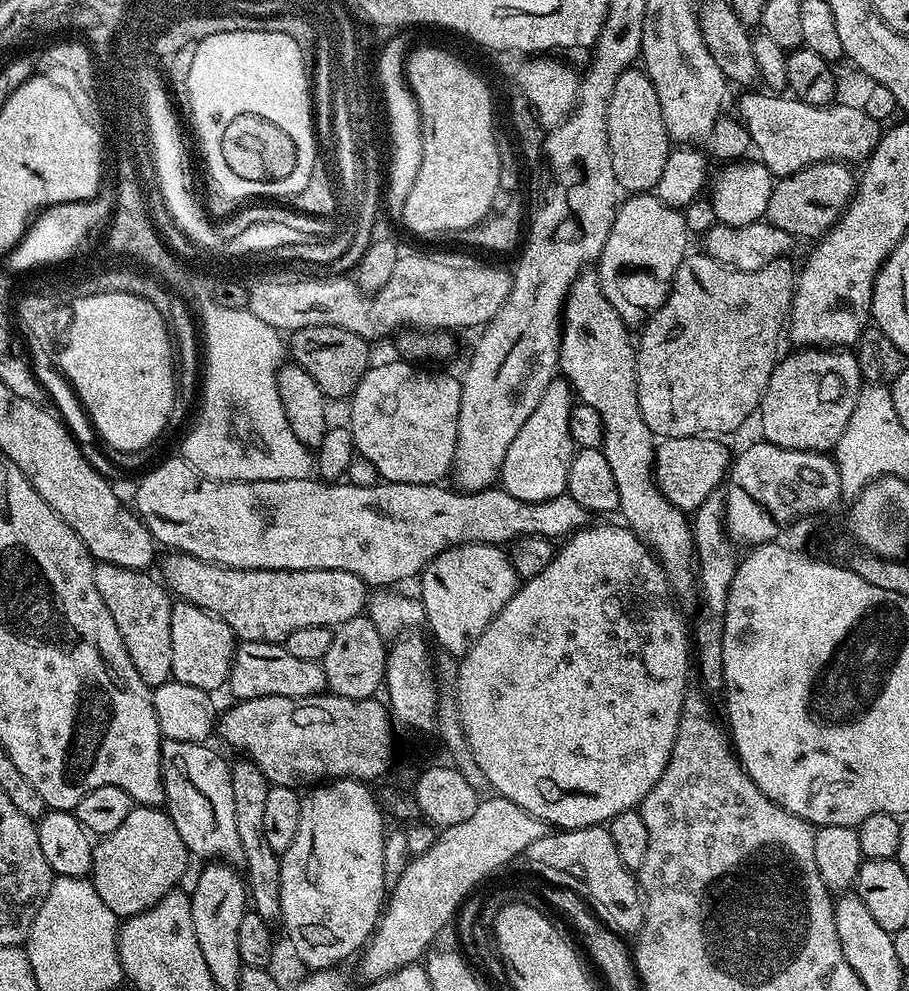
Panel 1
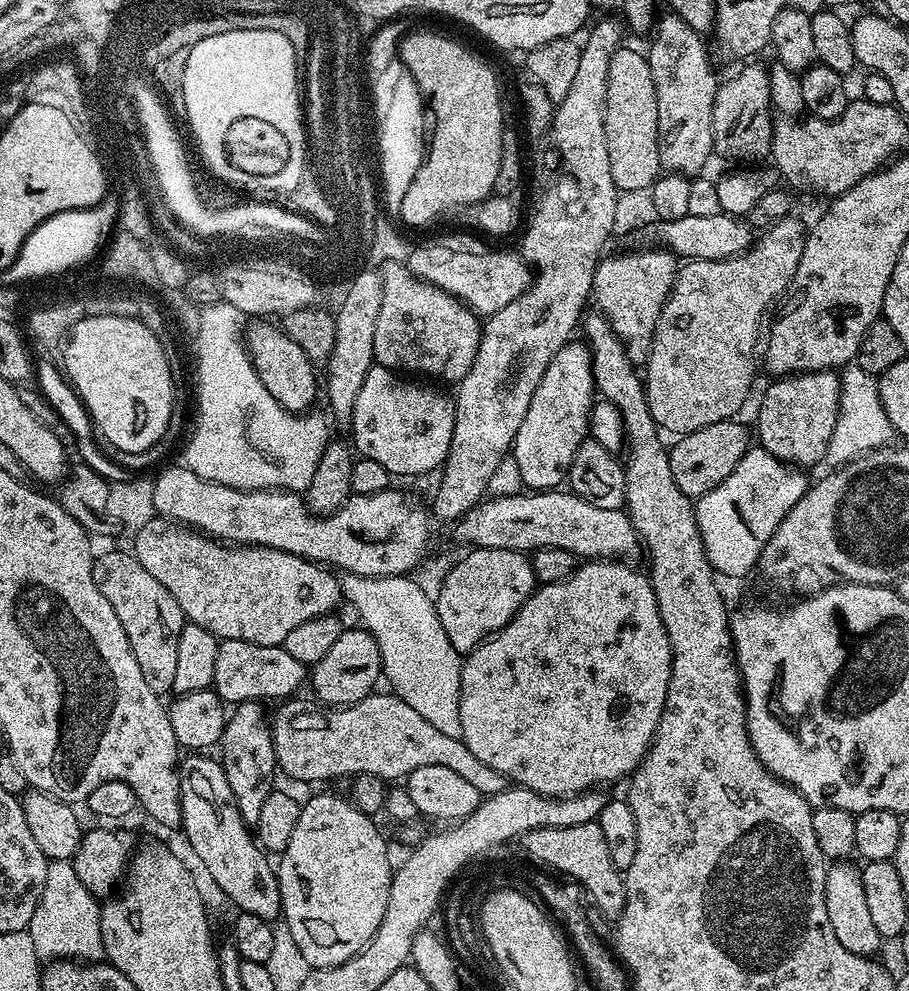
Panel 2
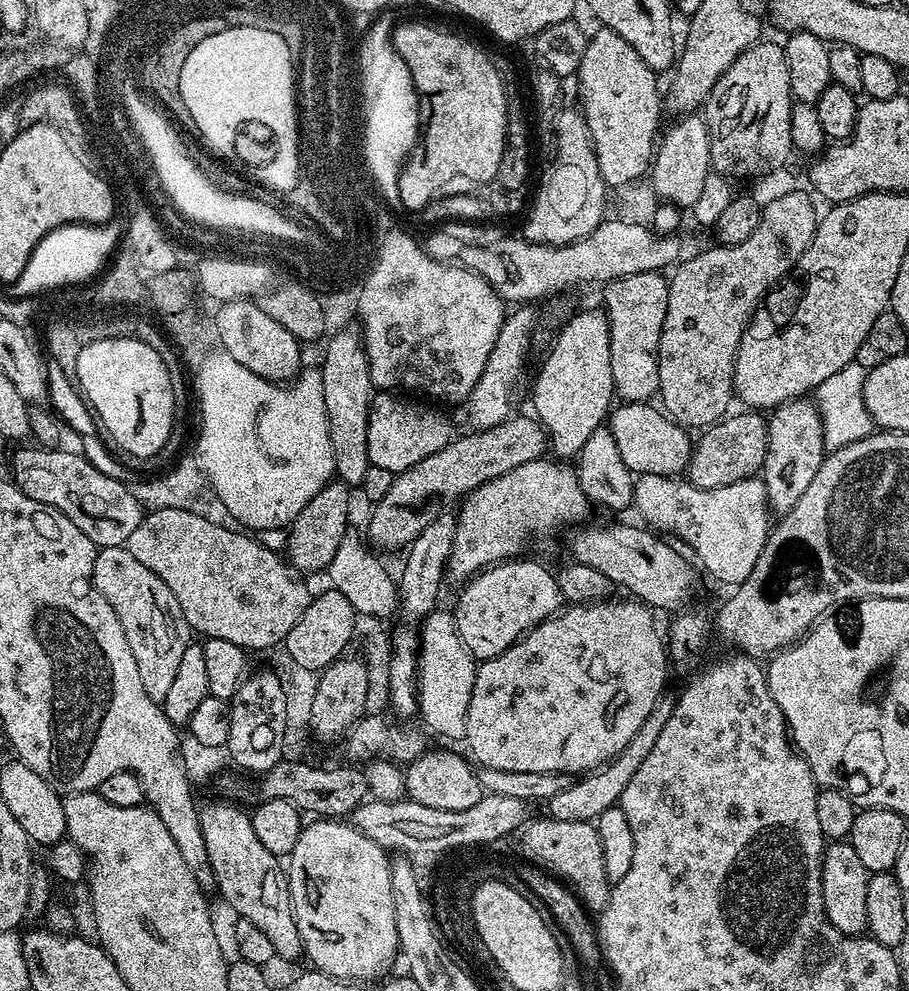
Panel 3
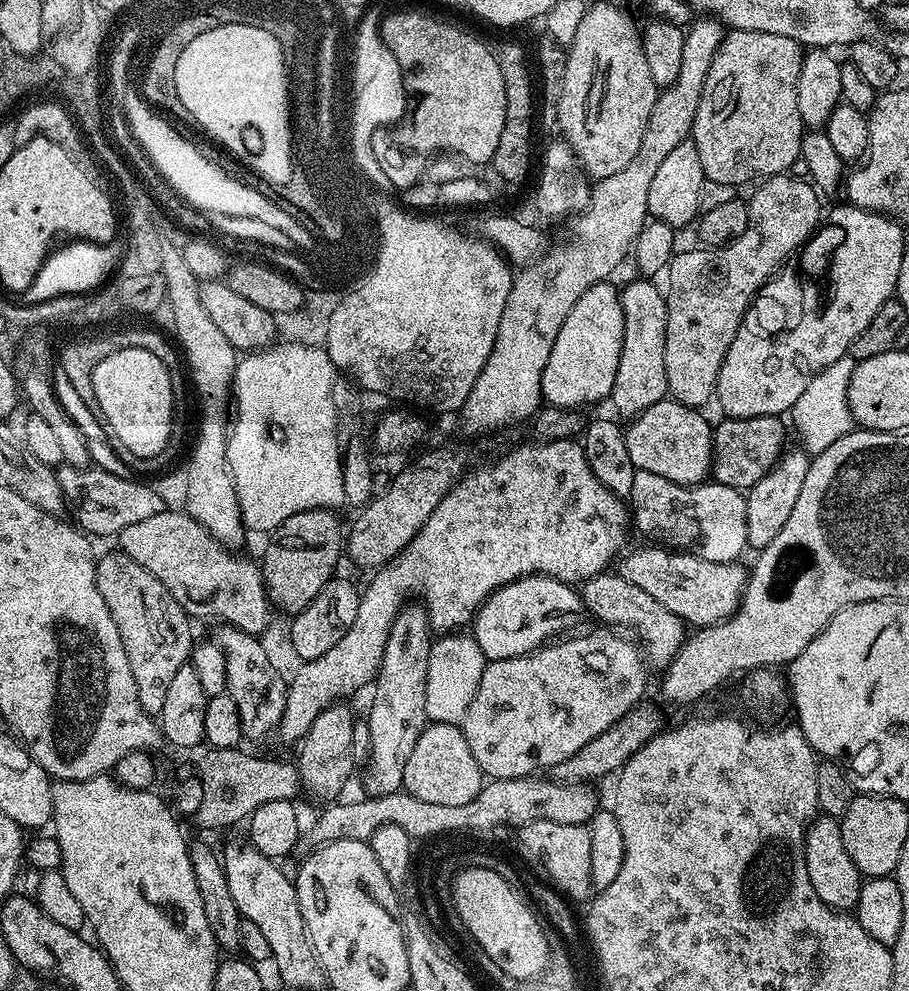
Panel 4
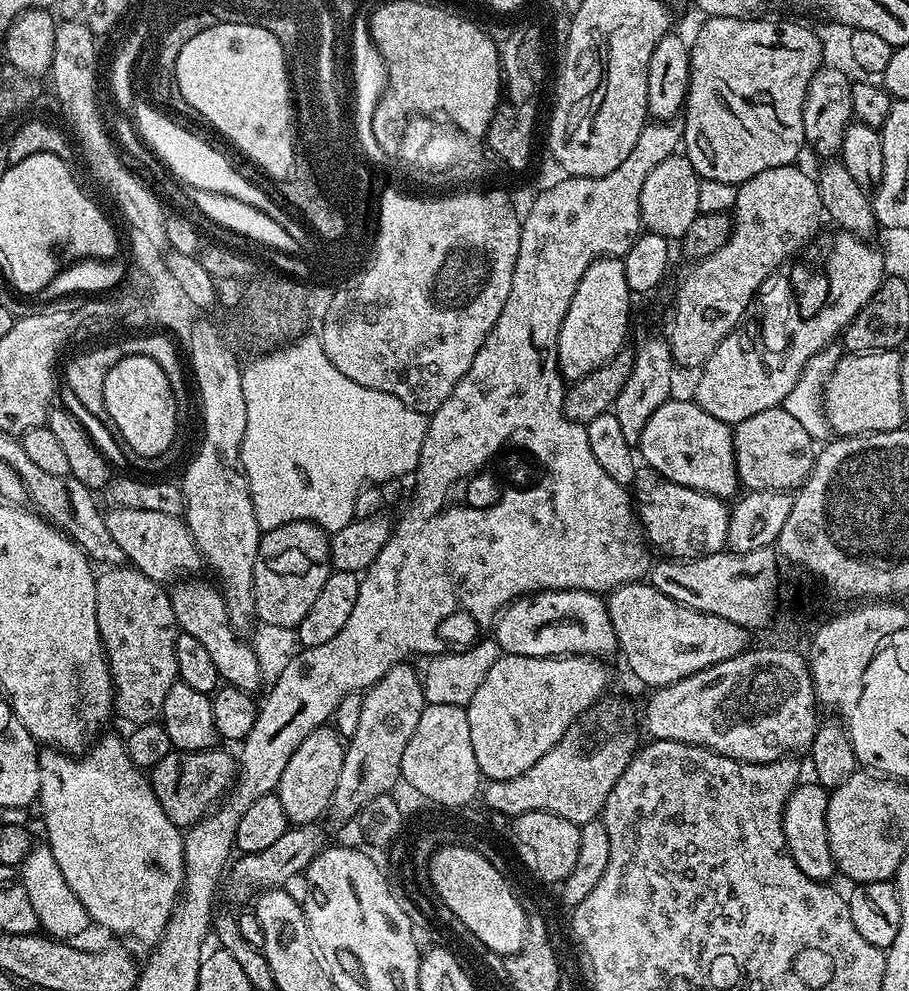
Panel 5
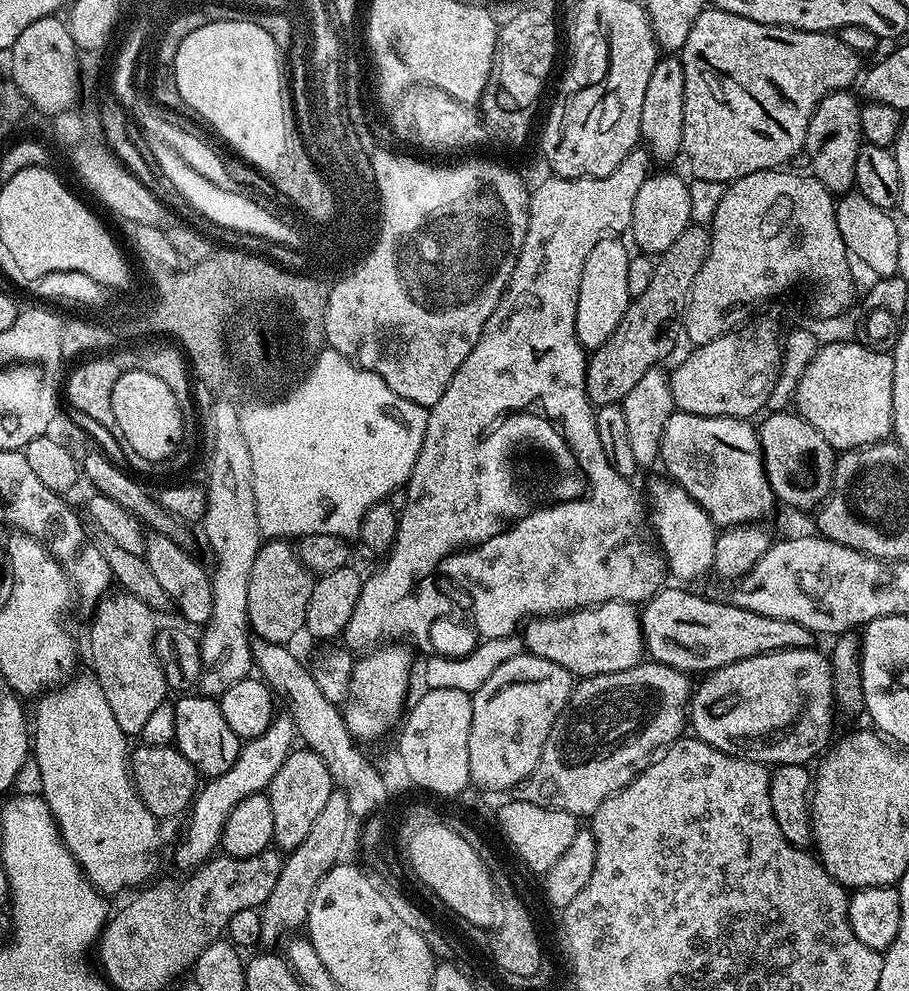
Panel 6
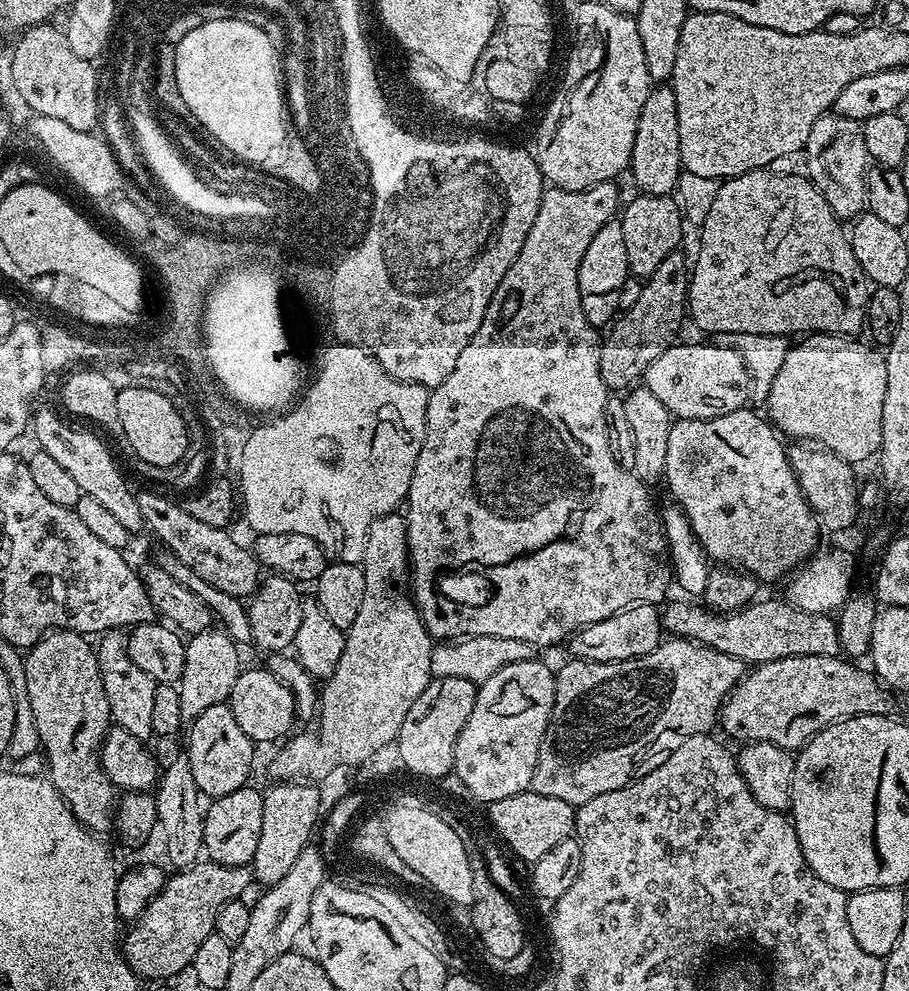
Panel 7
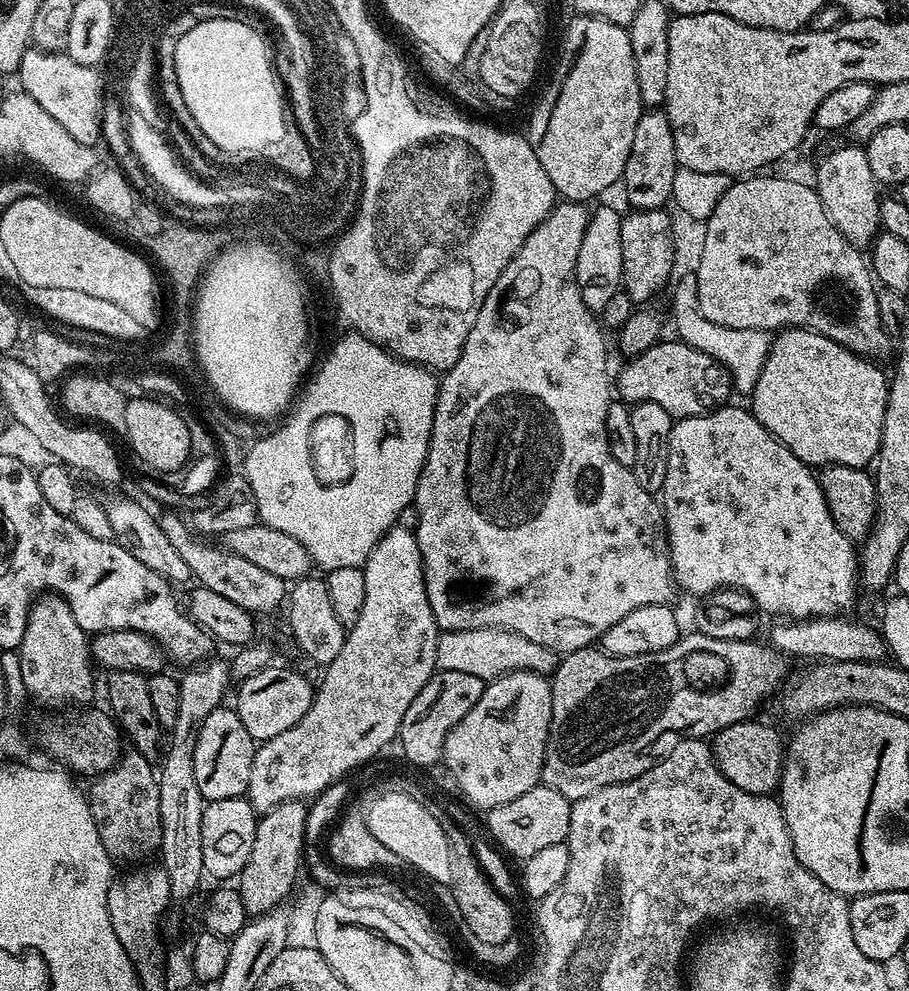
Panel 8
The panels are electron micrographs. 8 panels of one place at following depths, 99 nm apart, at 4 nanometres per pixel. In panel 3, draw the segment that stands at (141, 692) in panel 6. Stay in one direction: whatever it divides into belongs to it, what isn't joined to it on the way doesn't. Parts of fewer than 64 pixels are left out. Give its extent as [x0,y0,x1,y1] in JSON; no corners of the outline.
[92,546,190,705]

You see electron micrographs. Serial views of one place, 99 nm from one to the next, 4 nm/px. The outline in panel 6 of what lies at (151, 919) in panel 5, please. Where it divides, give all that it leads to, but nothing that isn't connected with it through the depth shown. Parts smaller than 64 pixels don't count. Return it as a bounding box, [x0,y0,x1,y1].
[30,675,160,894]

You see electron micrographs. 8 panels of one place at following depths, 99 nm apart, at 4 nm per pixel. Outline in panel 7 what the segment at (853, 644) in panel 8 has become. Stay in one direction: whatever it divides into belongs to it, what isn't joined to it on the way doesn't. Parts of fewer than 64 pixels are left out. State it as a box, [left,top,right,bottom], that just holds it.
[662,600,841,666]

